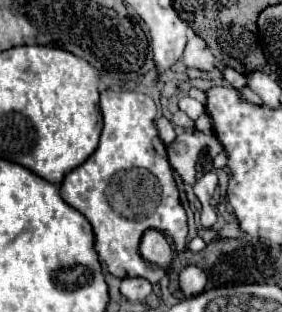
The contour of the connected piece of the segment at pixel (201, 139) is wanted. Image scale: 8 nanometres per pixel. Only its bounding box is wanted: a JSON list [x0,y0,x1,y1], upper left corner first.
[168,131,222,185]

